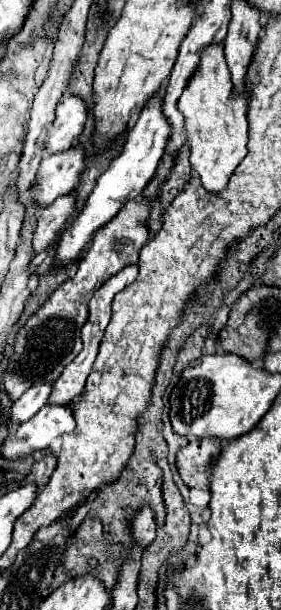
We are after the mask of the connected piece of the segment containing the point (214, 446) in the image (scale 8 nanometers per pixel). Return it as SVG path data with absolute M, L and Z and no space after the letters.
M191 439L187 447L177 453L177 469L187 487L199 487L209 491L209 479L215 459L221 455L221 439Z

